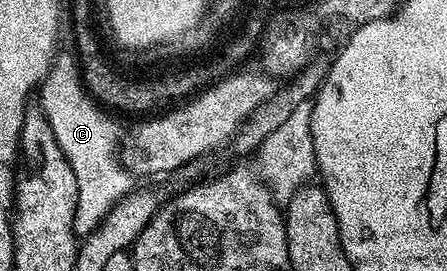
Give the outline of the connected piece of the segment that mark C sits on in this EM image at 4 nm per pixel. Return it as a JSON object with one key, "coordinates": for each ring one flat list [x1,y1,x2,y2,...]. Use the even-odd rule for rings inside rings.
{"coordinates":[[59,52,46,80,40,86,40,108,56,135,56,143,76,175,76,219,74,232,78,235,92,233,112,211,122,197,131,192,132,174,122,164,120,133,115,118,99,105,82,81,80,62,73,52]]}

